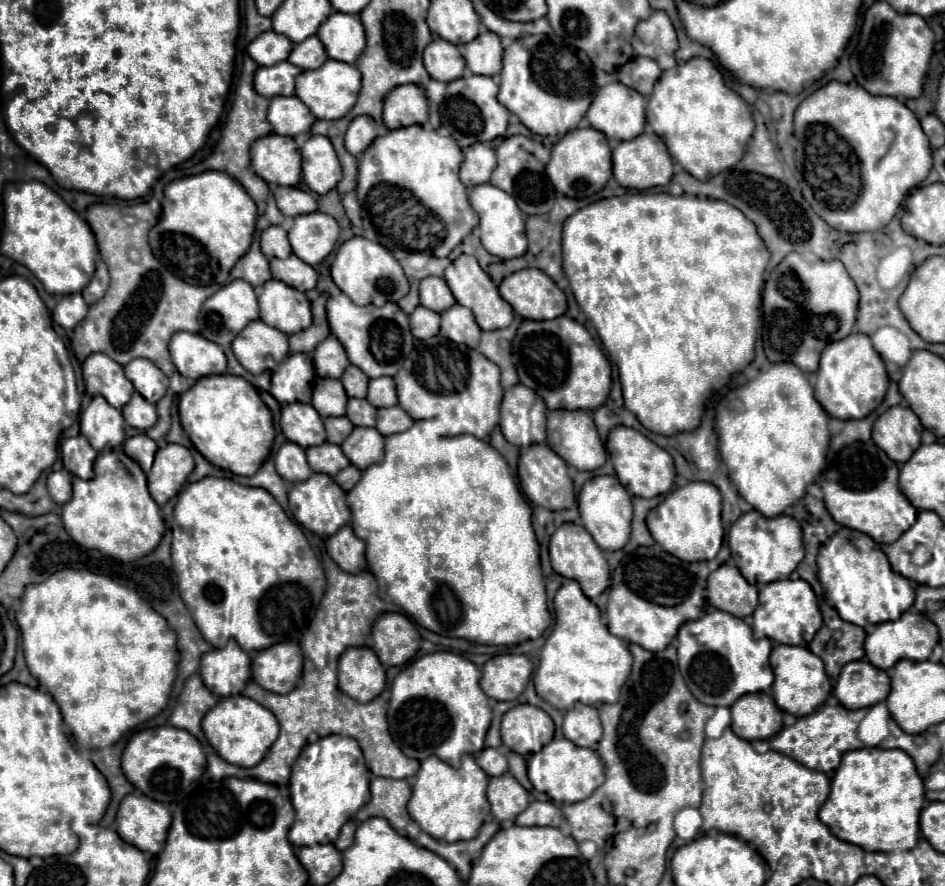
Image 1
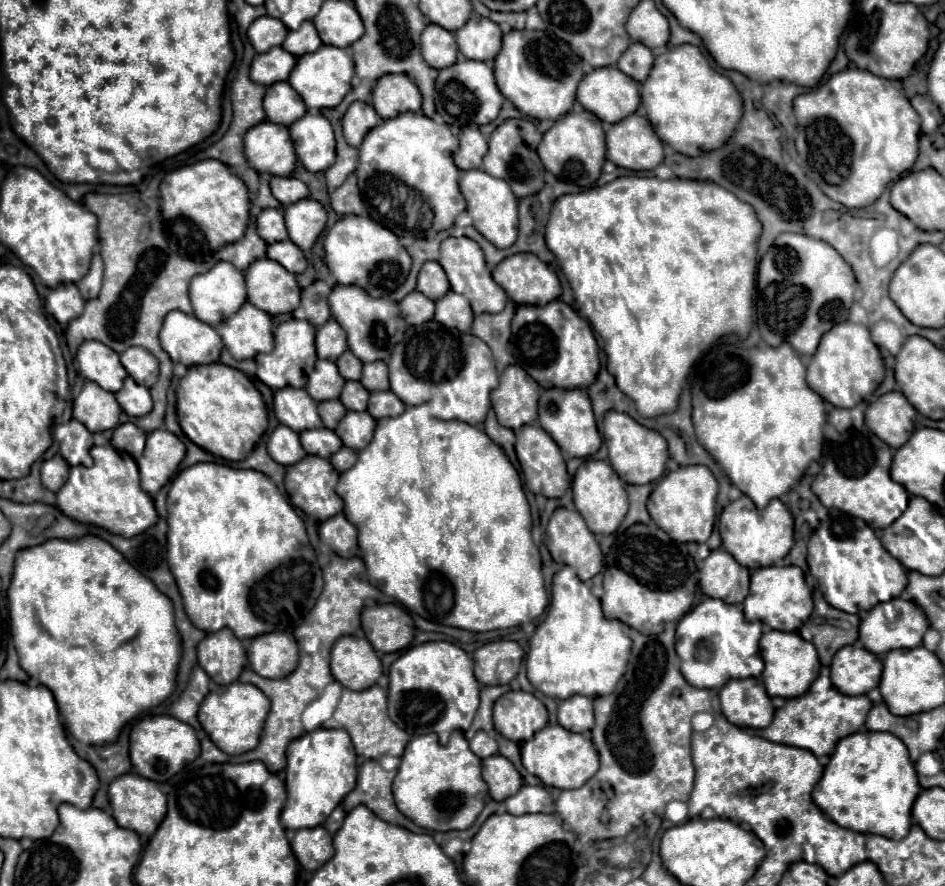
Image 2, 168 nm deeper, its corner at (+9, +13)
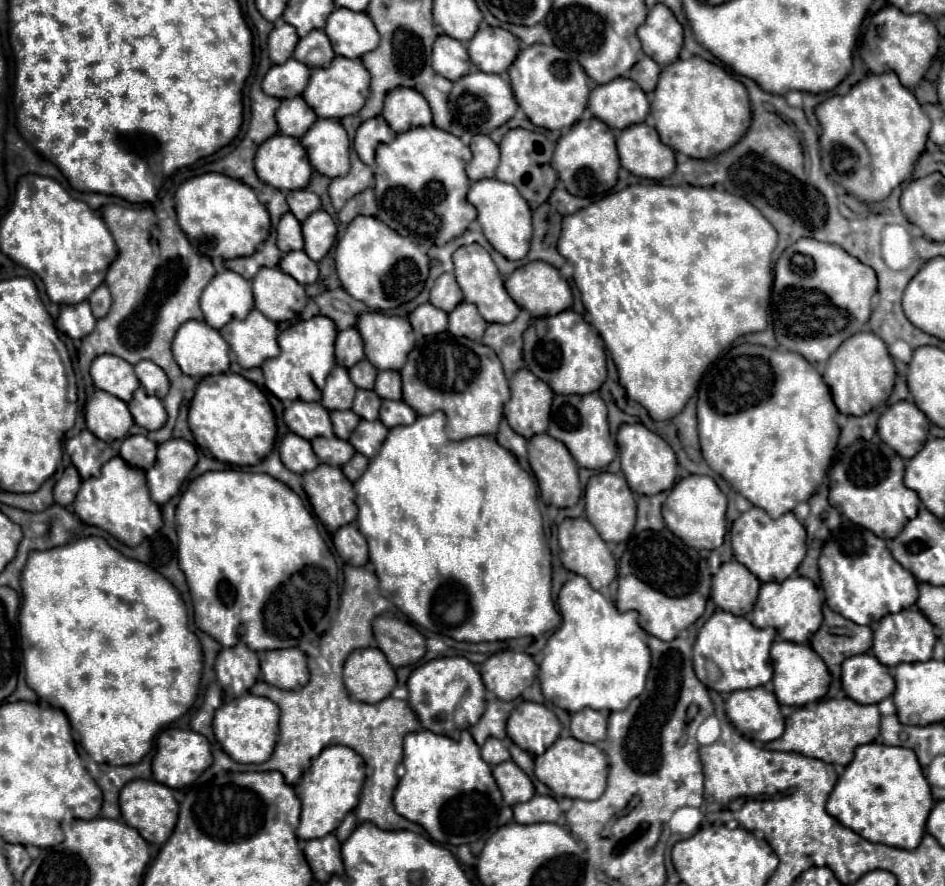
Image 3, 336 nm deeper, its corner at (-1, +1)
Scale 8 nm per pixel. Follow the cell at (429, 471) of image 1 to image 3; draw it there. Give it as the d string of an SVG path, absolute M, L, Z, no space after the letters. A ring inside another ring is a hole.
M438 410L429 416L418 416L416 422L410 426L392 428L378 456L370 460L364 476L360 476L360 480L354 482L356 506L358 506L356 526L368 540L370 562L376 568L374 572L380 580L382 596L394 602L414 624L430 632L436 632L440 636L450 636L454 640L464 640L464 642L496 642L496 640L510 640L522 636L540 636L548 630L554 630L560 624L560 614L556 612L556 605L552 599L551 554L545 544L542 514L538 510L537 487L532 476L524 472L518 460L490 436L472 436L460 442L450 440L444 430L444 419L446 419L445 414Z

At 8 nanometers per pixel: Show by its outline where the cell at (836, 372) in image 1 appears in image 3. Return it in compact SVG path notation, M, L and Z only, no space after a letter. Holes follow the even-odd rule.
M858 332L840 344L840 348L830 356L826 372L822 374L830 388L832 400L842 414L864 416L888 400L894 388L896 368L886 344L872 332Z

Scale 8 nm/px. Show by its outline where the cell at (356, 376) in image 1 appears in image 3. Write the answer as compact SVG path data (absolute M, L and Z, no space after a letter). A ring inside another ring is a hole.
M360 360L360 364L352 366L348 372L350 372L350 380L358 388L362 388L362 390L372 390L374 388L374 380L376 380L378 370L368 360Z

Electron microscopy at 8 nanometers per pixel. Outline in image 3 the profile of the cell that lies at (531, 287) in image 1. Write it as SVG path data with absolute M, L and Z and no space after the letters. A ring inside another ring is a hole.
M528 262L528 264L516 268L504 280L504 286L506 286L508 294L512 296L512 300L516 300L516 304L520 308L528 310L534 318L538 318L538 316L554 316L556 312L568 310L572 306L572 292L570 292L568 282L548 262Z

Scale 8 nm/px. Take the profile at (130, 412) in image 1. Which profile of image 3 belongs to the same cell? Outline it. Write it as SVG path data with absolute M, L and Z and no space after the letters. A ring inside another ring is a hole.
M142 386L134 392L134 398L128 402L128 408L134 422L146 430L158 430L166 422L166 410L162 406L162 400L156 396L148 396Z

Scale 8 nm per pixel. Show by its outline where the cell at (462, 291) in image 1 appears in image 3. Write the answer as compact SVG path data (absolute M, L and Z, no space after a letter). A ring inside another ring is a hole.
M480 244L462 246L454 252L452 258L454 258L454 276L456 276L456 282L460 284L460 288L464 292L464 300L470 304L476 304L480 316L484 316L486 322L508 324L518 316L518 312L520 312L518 304L508 296L508 292L504 288L504 280L498 274L496 264L492 262L490 254Z

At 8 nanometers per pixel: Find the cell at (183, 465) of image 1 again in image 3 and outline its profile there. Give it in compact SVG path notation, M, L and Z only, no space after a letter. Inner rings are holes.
M172 438L160 444L156 464L146 472L152 500L162 506L172 496L176 496L196 462L198 454L194 444L180 438Z

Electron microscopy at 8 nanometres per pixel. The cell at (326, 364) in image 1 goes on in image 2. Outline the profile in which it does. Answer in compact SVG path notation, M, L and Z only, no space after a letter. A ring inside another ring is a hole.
M330 318L324 326L320 326L316 330L316 352L318 352L318 358L334 362L334 360L338 360L338 356L346 348L348 348L346 332L334 318Z

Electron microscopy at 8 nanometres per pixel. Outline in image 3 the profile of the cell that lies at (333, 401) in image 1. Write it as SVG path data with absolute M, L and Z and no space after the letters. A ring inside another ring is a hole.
M336 366L326 380L322 392L322 404L328 410L350 410L356 394L356 386L352 384L348 370L344 366Z

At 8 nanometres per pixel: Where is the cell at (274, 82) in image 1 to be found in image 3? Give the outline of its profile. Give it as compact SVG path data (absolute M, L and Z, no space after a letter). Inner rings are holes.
M290 58L284 64L272 66L268 70L262 82L262 90L268 92L268 96L276 96L276 98L300 96L308 84L308 78L310 78L310 68Z

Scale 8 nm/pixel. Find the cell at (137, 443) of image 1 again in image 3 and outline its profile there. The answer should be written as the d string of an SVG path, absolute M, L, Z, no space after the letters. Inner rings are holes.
M138 434L138 436L128 436L122 440L120 446L120 456L136 468L148 470L152 468L154 460L156 460L156 444L152 440L148 440L146 436Z

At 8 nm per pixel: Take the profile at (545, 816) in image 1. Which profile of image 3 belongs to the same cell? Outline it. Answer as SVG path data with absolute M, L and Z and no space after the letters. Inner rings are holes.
M534 796L524 804L514 806L514 820L518 824L536 824L536 822L560 822L562 810L552 796Z

